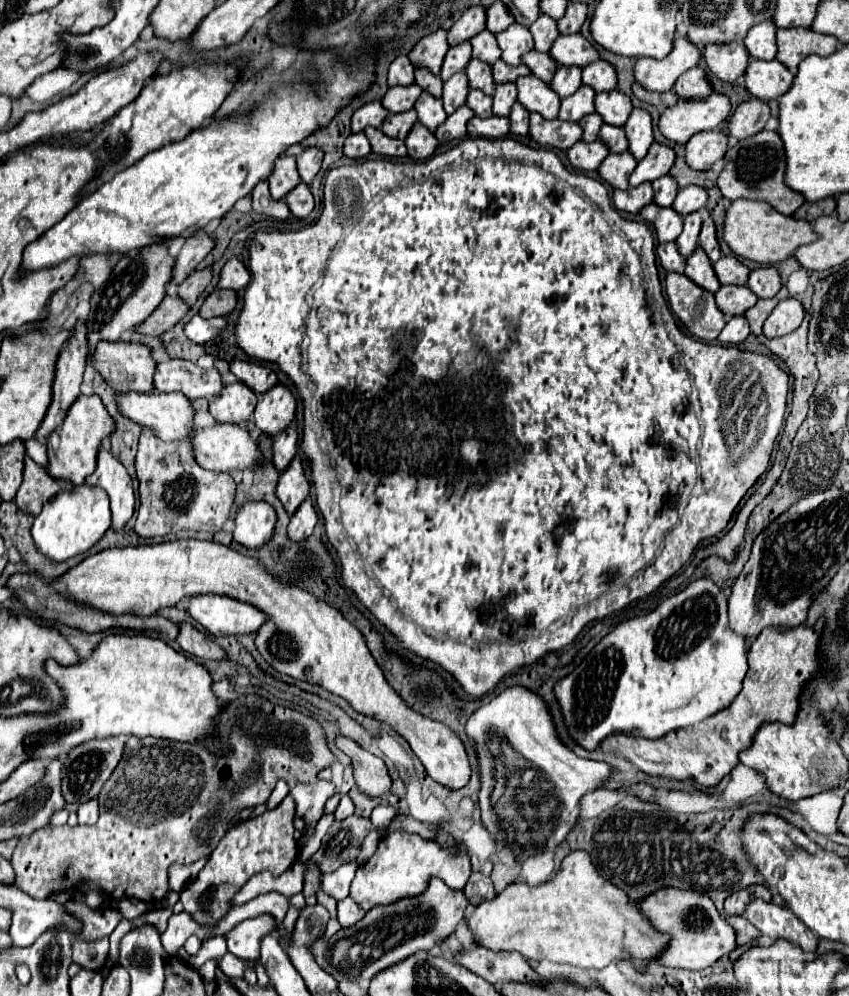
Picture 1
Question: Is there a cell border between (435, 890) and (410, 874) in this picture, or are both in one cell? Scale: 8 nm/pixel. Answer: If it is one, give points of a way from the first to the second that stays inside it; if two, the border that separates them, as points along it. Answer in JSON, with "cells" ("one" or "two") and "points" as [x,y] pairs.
{"cells":"two","points":[[367,912],[371,911],[374,907],[393,903],[403,896],[422,894],[427,885],[427,880],[431,878],[442,879],[453,890],[463,890]]}

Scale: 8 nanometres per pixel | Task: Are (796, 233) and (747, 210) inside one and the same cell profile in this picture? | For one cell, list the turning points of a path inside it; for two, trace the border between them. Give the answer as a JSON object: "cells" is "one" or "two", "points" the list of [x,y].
{"cells":"one","points":[[776,220]]}

